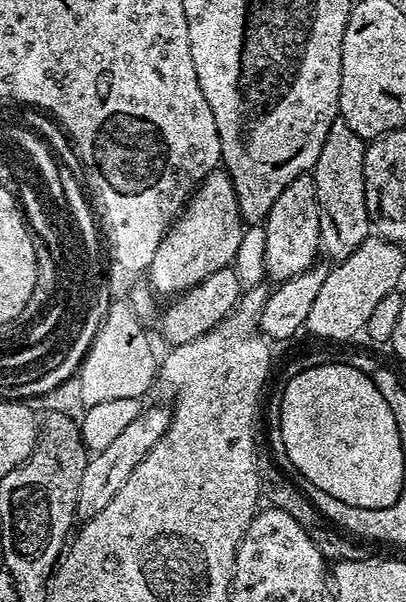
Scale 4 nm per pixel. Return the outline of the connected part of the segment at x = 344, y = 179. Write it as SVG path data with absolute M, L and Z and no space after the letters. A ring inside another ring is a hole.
M338 118L330 126L330 134L326 134L326 142L322 142L322 154L318 154L318 162L310 173L318 194L320 247L332 262L350 258L370 235L364 182L365 147L365 141Z

